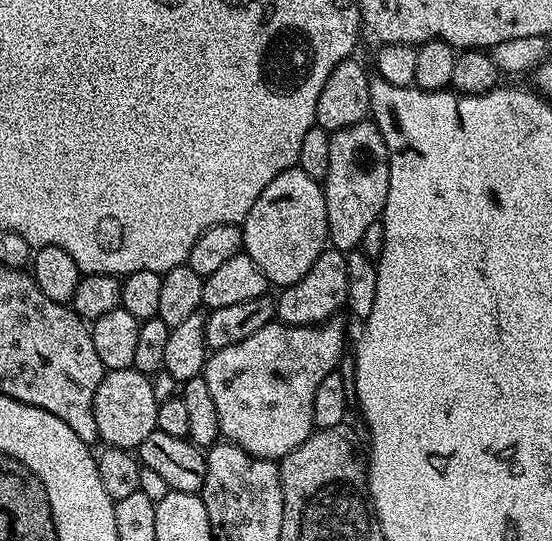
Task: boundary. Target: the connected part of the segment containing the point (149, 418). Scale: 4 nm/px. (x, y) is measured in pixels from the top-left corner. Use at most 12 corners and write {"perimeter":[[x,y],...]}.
{"perimeter":[[107,371],[94,392],[105,447],[135,451],[156,429],[149,375]]}

